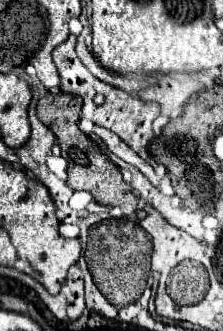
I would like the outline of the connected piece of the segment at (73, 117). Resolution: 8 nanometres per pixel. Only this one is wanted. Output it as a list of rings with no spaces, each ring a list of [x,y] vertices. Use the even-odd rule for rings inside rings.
[[[59,93],[59,95],[45,95],[37,103],[37,117],[43,123],[51,123],[49,129],[55,133],[57,143],[61,145],[61,155],[67,159],[67,183],[75,191],[89,191],[99,205],[107,207],[121,207],[123,215],[133,215],[137,211],[137,195],[133,193],[131,185],[127,185],[121,177],[117,165],[113,165],[105,153],[101,153],[99,145],[93,143],[85,133],[79,131],[79,111],[81,111],[81,97]]]

